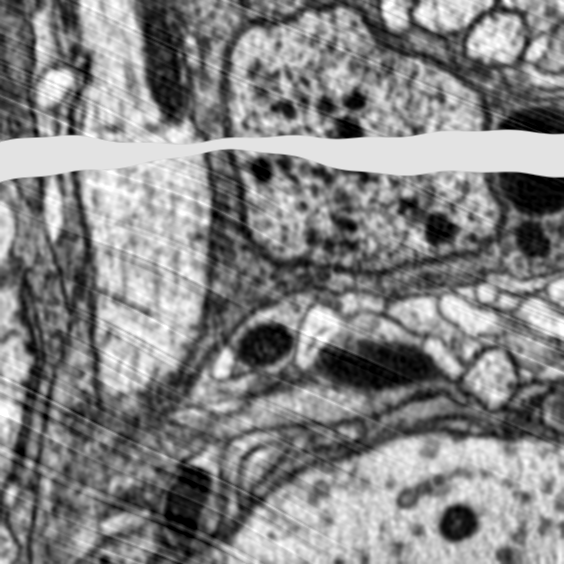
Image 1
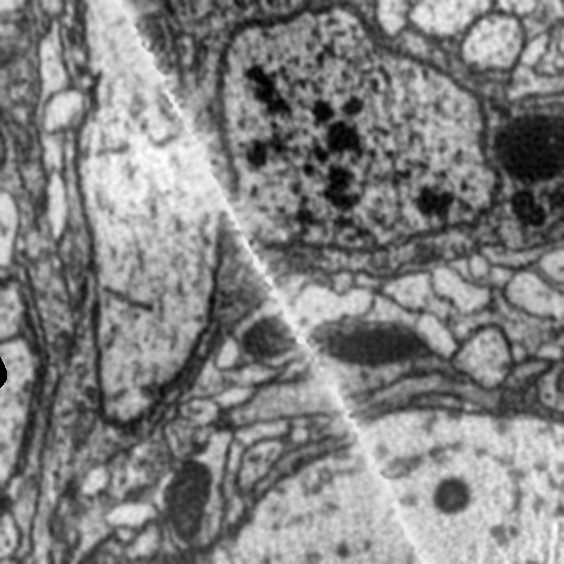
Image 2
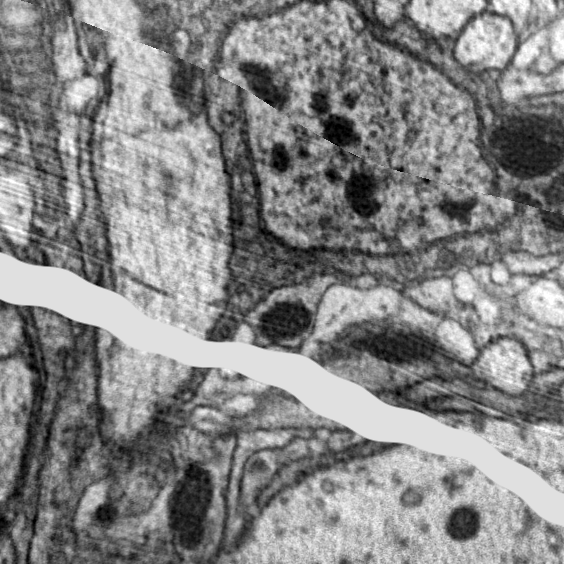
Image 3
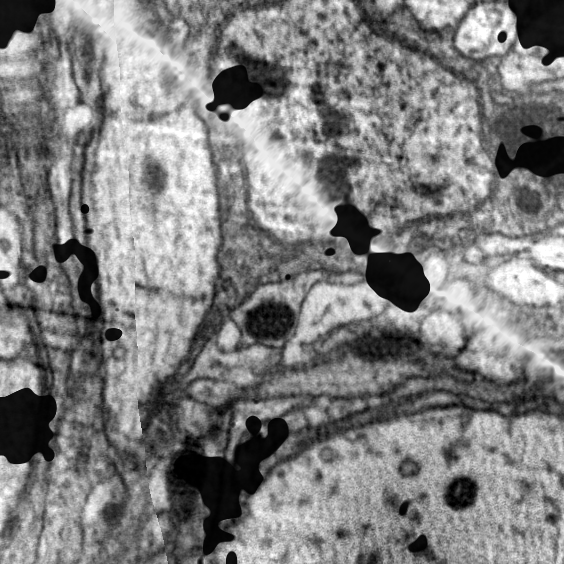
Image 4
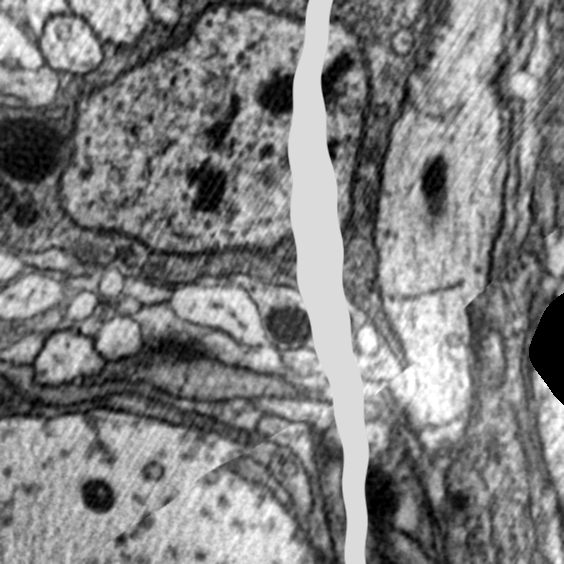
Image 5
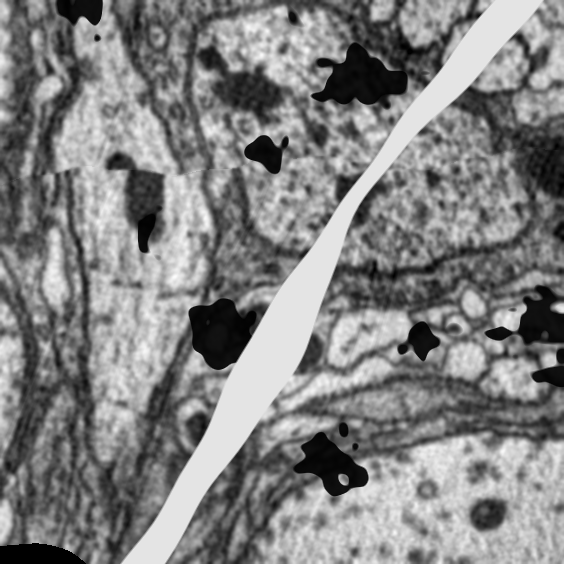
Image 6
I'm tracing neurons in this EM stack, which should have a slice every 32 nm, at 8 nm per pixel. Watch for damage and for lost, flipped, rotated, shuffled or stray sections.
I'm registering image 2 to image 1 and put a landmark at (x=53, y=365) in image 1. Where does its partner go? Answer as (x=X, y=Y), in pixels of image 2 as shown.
(x=57, y=366)

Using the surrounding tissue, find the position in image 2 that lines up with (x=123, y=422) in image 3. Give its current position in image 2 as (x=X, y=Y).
(x=123, y=409)

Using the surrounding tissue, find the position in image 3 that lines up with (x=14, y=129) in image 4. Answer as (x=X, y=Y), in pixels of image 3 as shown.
(x=22, y=100)

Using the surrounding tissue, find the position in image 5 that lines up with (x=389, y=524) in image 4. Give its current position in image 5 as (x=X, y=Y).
(x=148, y=546)

